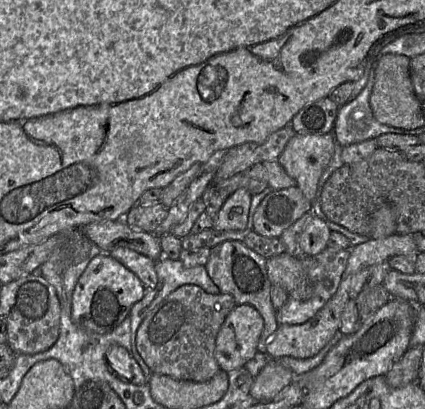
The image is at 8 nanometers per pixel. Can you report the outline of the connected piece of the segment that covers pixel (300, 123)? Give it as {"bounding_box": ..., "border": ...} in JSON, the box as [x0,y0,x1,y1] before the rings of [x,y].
{"bounding_box":[291,97,339,133],"border":[[[329,97],[311,102],[296,113],[291,120],[291,126],[296,133],[332,133],[339,107]]]}

